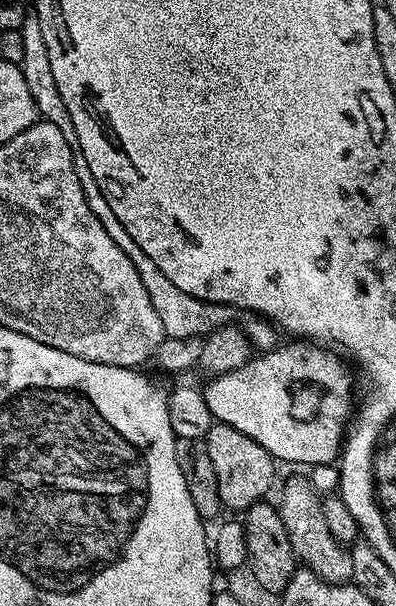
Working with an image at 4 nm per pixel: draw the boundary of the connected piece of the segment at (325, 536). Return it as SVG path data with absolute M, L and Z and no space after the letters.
M290 480L280 495L278 510L282 517L282 525L286 525L286 533L290 533L290 545L301 564L315 572L320 579L327 580L328 583L339 585L351 580L354 569L352 552L345 544L338 542L334 533L330 533L322 495L312 488L310 480Z

